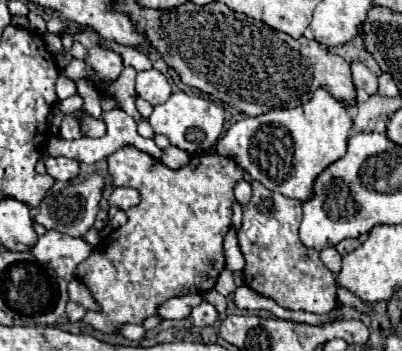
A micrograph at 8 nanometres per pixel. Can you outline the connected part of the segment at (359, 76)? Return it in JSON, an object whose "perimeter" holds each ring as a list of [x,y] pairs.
{"perimeter":[[[359,60],[351,62],[351,74],[353,74],[353,82],[357,88],[363,88],[367,94],[377,92],[377,78]]]}

